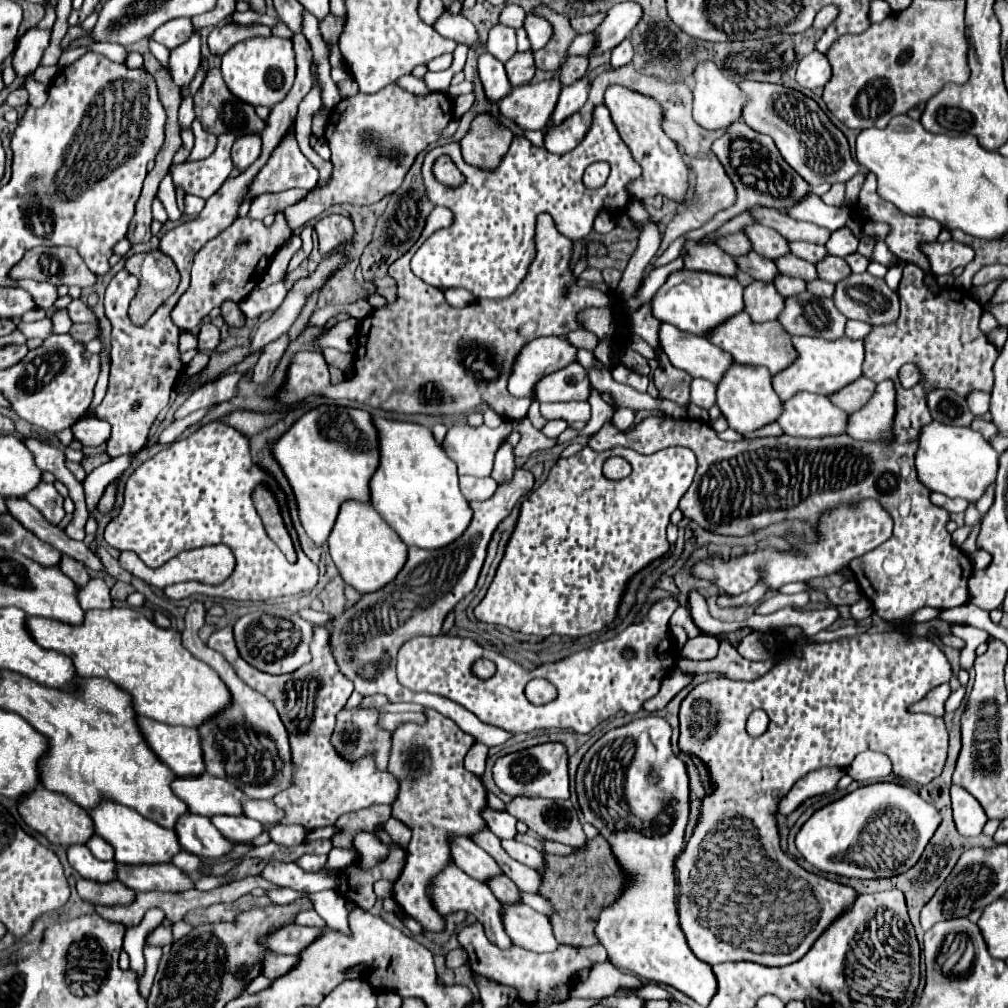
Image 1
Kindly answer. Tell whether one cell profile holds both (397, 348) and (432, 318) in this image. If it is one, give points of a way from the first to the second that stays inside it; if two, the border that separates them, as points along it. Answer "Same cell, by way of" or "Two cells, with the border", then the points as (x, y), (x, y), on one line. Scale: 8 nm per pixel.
Same cell, by way of (417, 346)

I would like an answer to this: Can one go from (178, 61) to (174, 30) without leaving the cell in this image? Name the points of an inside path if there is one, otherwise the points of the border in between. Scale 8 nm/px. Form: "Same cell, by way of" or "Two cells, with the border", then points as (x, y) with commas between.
Two cells, with the border (170, 50), (185, 43), (194, 33), (194, 30)

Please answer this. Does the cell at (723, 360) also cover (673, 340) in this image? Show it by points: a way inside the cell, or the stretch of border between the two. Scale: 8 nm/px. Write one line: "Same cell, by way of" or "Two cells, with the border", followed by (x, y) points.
Same cell, by way of (698, 354)

